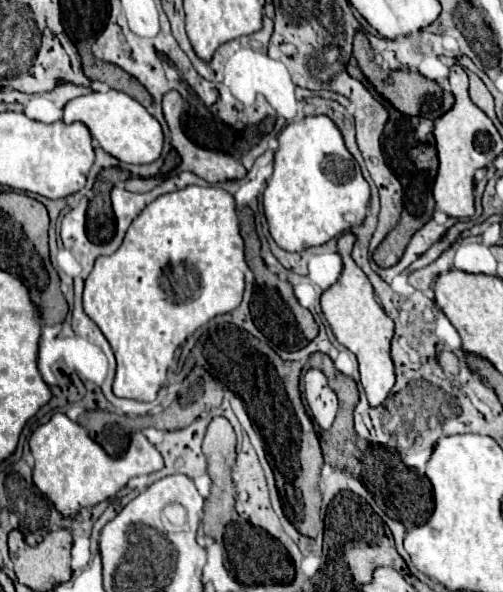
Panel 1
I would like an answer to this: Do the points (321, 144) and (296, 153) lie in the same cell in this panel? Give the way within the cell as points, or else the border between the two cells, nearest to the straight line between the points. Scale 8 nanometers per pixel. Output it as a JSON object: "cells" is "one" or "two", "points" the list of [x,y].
{"cells":"one","points":[[305,142]]}

